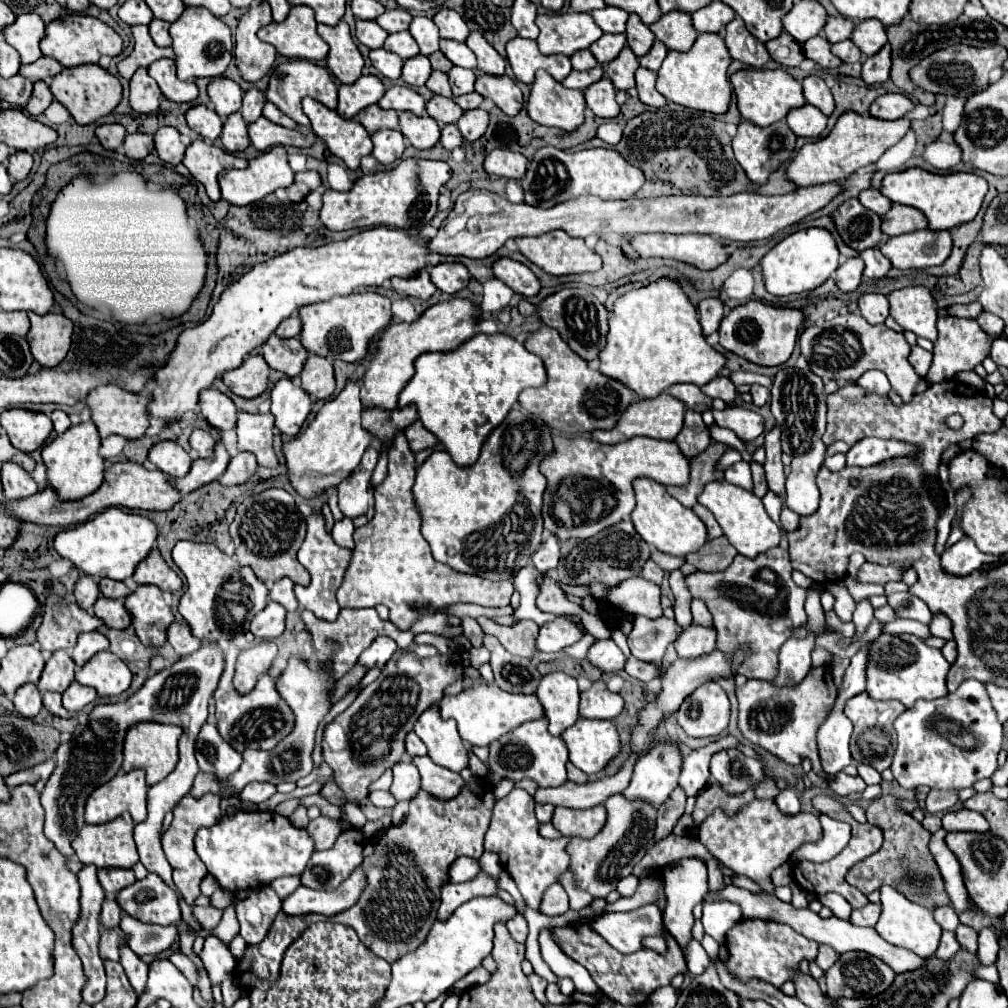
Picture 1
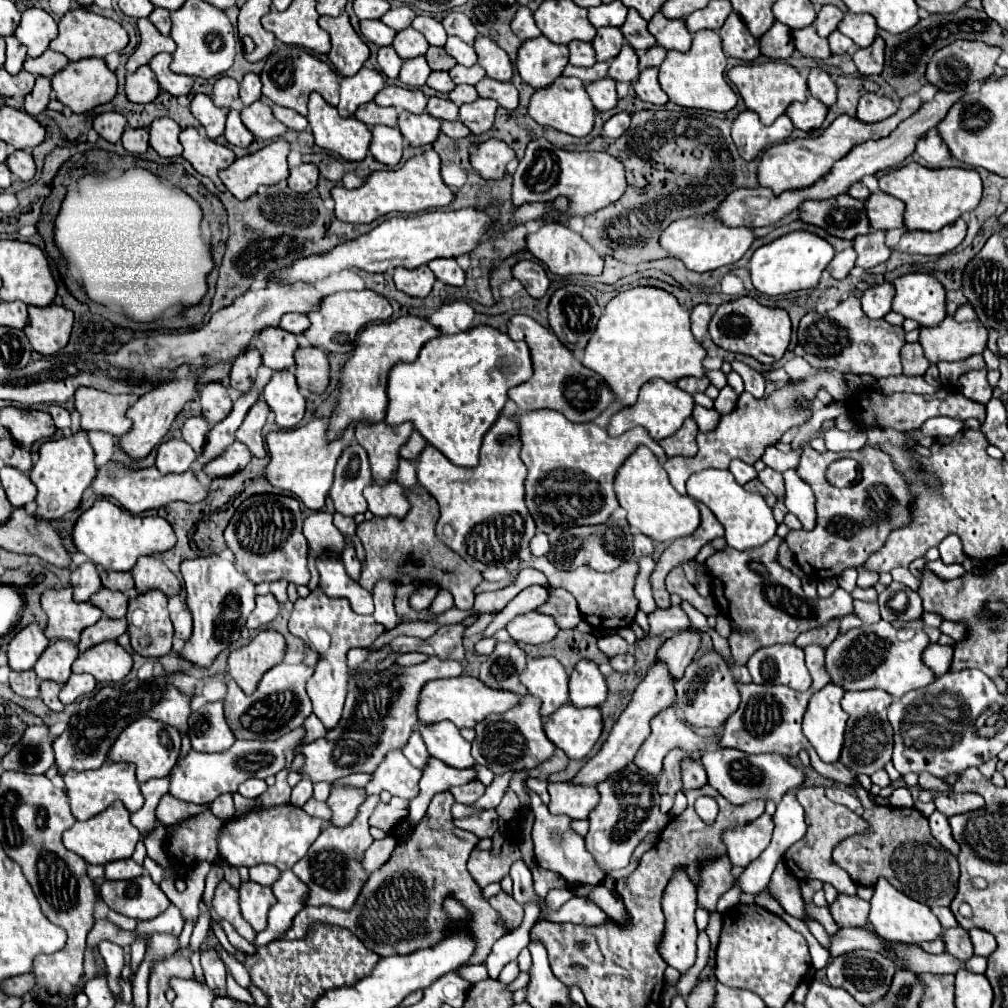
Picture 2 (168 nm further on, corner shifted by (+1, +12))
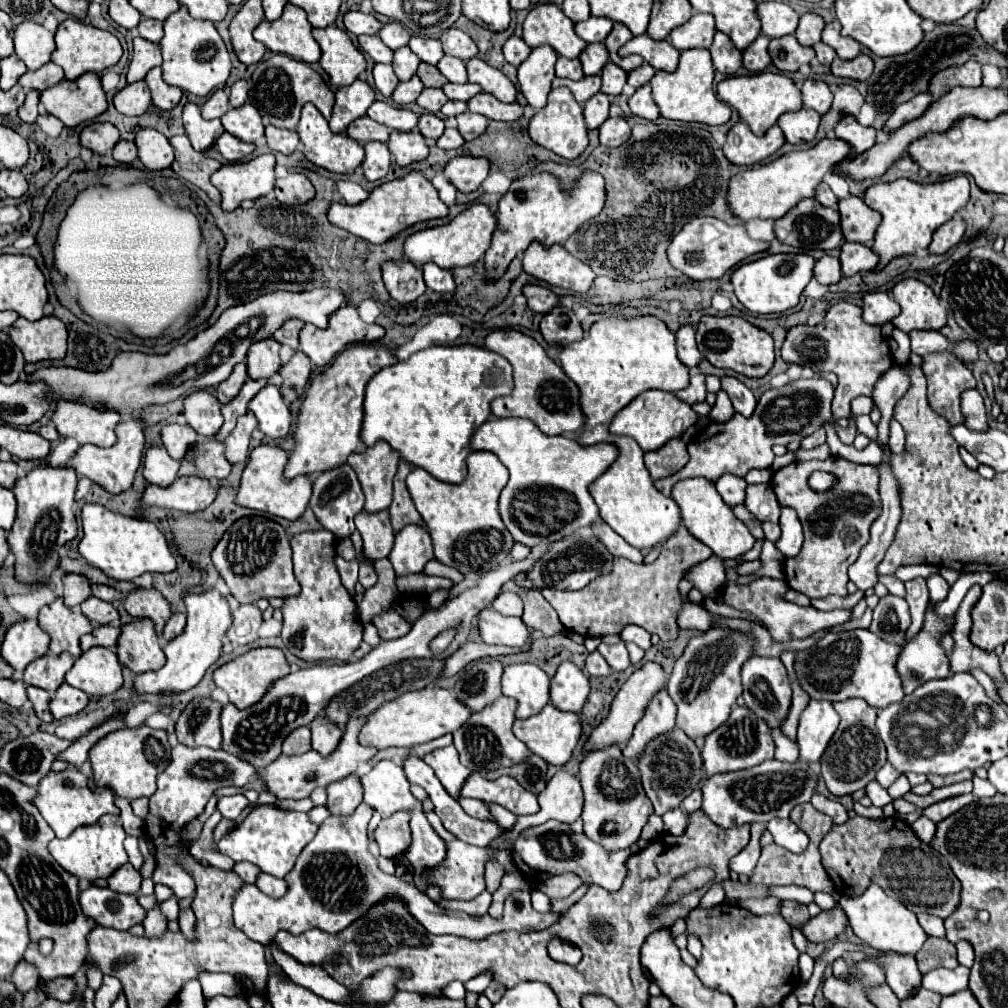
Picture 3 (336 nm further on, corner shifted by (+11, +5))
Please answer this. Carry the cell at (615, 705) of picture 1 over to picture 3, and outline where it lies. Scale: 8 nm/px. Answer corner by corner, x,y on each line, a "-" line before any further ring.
560,664
550,684
550,700
558,710
580,712
590,694
590,682
576,664

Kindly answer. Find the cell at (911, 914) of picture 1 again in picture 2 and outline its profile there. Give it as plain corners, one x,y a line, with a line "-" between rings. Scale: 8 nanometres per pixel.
878,879
874,885
874,895
870,899
870,915
868,923
874,927
874,931
884,937
886,941
894,943
922,943
922,941
934,941
940,937
942,927
936,915
930,911
930,907
906,897
902,891
894,889
886,879

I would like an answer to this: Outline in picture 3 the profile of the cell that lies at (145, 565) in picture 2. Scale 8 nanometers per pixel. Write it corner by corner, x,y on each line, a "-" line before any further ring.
142,586
134,588
132,592
128,592
124,600
124,608
128,610
128,614
136,618
142,618
142,616
150,618
156,624
158,634
162,632
166,620
172,616
170,602
156,588
142,588

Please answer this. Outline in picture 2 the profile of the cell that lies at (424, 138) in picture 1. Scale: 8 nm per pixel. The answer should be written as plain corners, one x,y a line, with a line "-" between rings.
402,111
398,117
398,129
410,147
422,147
436,141
440,133
440,121
428,113
412,115

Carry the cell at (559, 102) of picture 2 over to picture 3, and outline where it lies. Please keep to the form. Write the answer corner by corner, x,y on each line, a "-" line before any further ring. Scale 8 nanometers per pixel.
566,86
554,88
548,94
548,104
532,116
532,120
528,124
528,134
536,144
540,144
568,160
578,158
584,152
584,148
588,146
588,128
586,128
586,122
582,116
582,106
576,102
576,98
572,96
572,92

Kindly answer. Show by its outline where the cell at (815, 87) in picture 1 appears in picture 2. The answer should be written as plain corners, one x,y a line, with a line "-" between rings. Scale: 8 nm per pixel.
812,69
808,75
808,91
812,97
820,99
824,105
836,103
836,83
832,77
822,69

